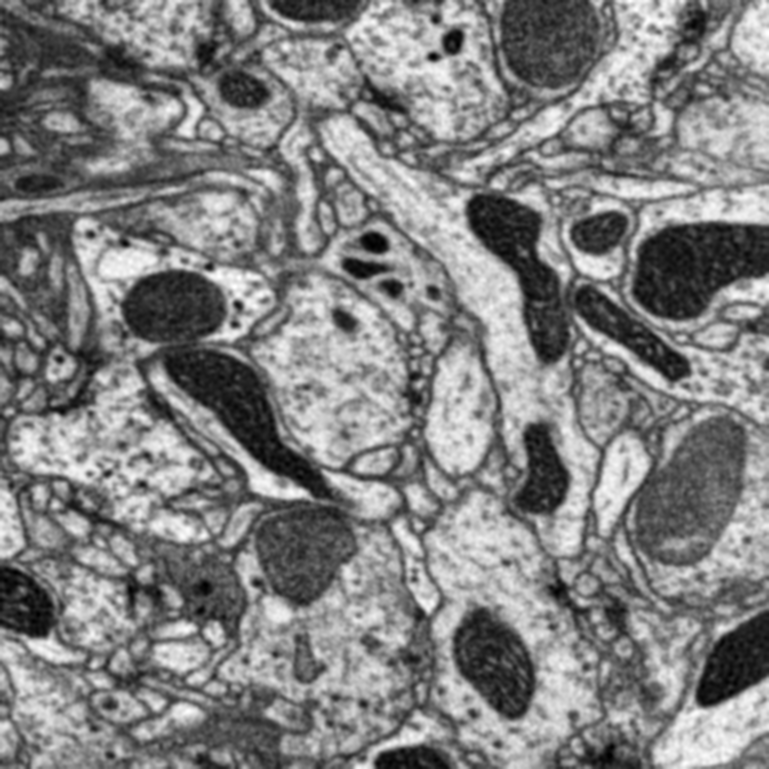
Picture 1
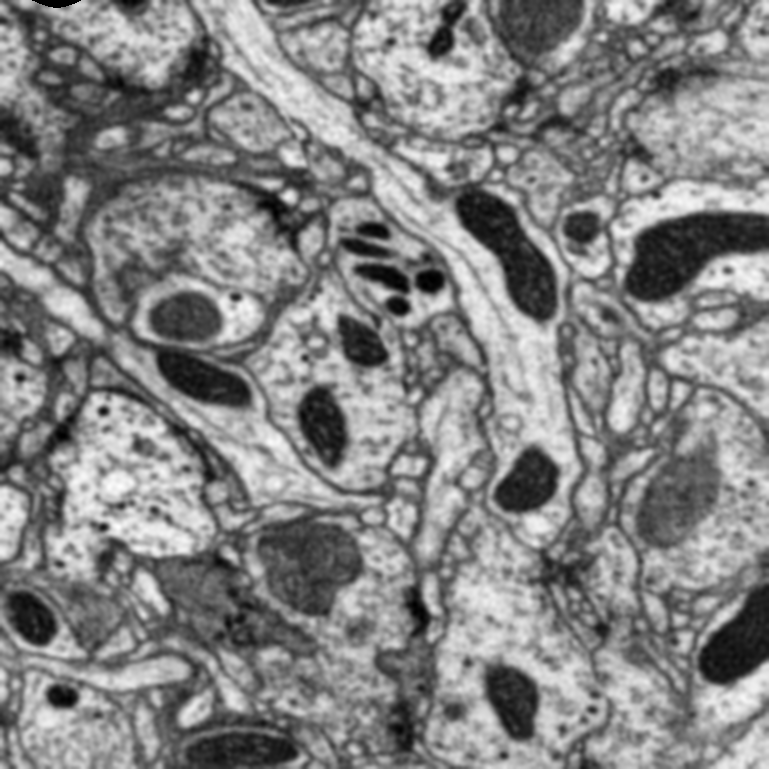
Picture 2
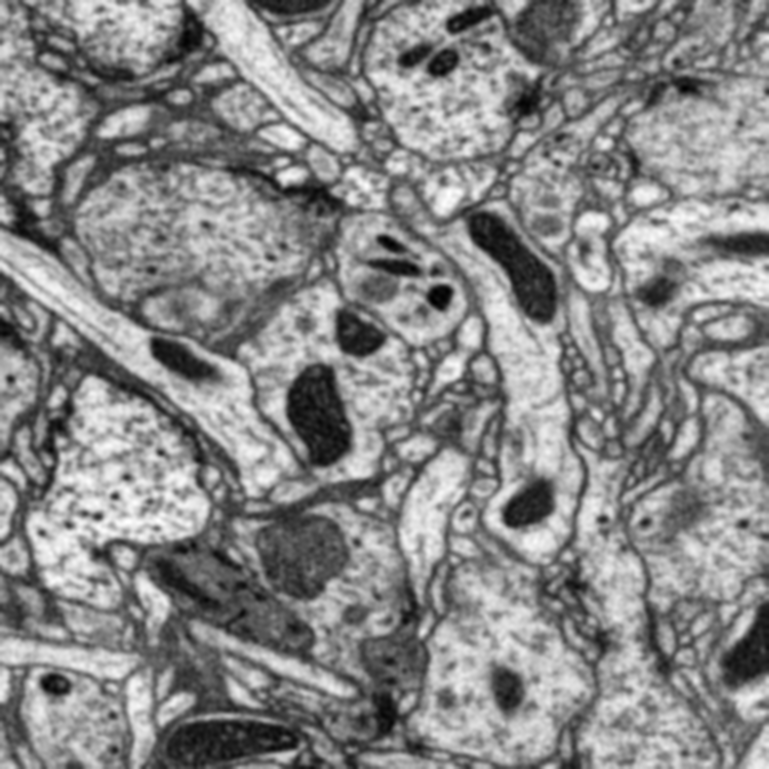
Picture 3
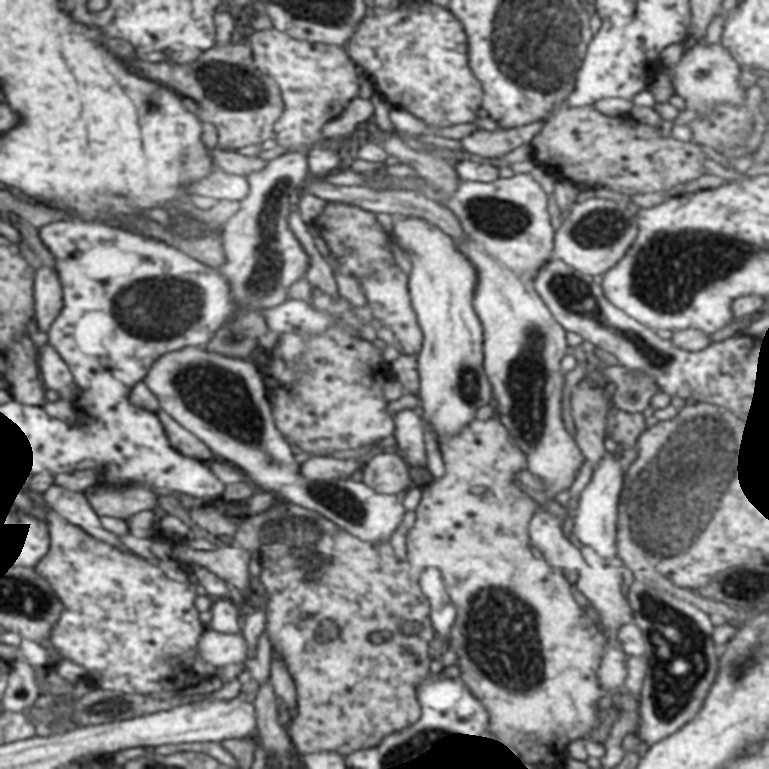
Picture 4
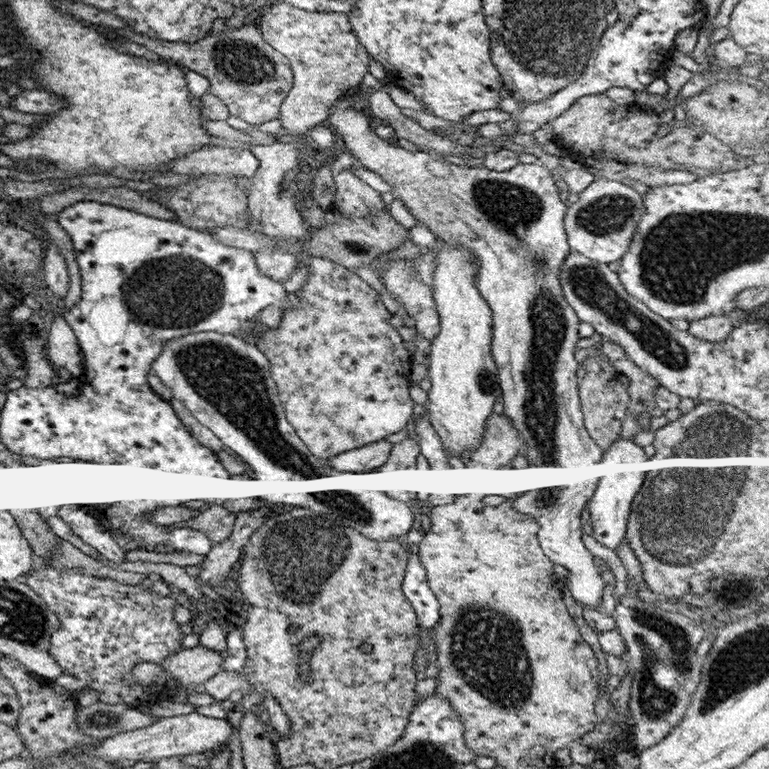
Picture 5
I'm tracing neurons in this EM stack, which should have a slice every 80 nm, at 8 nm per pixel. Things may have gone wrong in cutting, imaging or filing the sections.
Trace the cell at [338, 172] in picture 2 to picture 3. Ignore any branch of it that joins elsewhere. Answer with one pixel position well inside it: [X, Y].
[325, 168]

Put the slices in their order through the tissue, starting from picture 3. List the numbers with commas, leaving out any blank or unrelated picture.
3, 2, 1, 5, 4

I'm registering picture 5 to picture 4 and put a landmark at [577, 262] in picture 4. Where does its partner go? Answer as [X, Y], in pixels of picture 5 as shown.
[590, 247]

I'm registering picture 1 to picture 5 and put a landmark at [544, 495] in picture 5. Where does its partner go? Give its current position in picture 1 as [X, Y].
[544, 487]

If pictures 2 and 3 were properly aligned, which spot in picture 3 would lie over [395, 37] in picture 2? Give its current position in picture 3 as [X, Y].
[402, 50]

